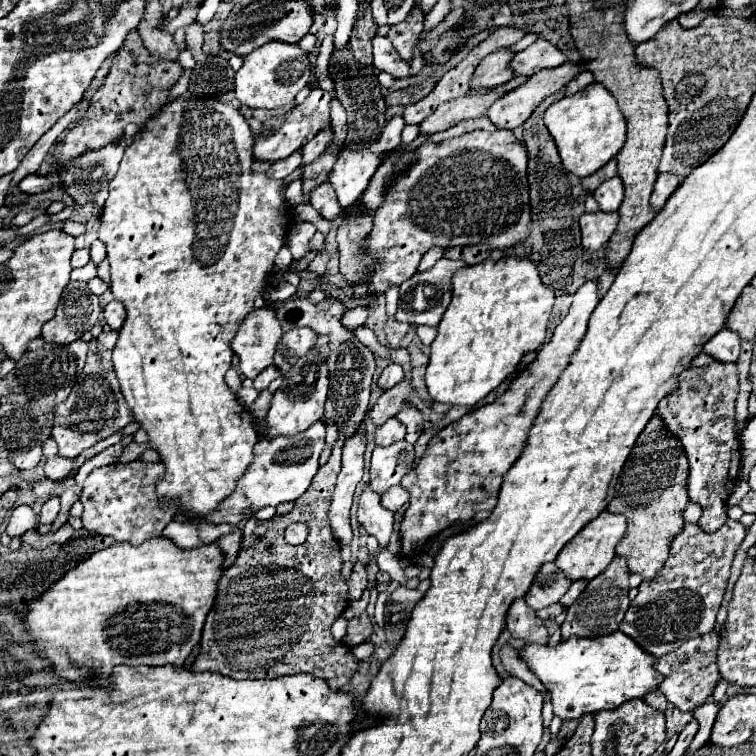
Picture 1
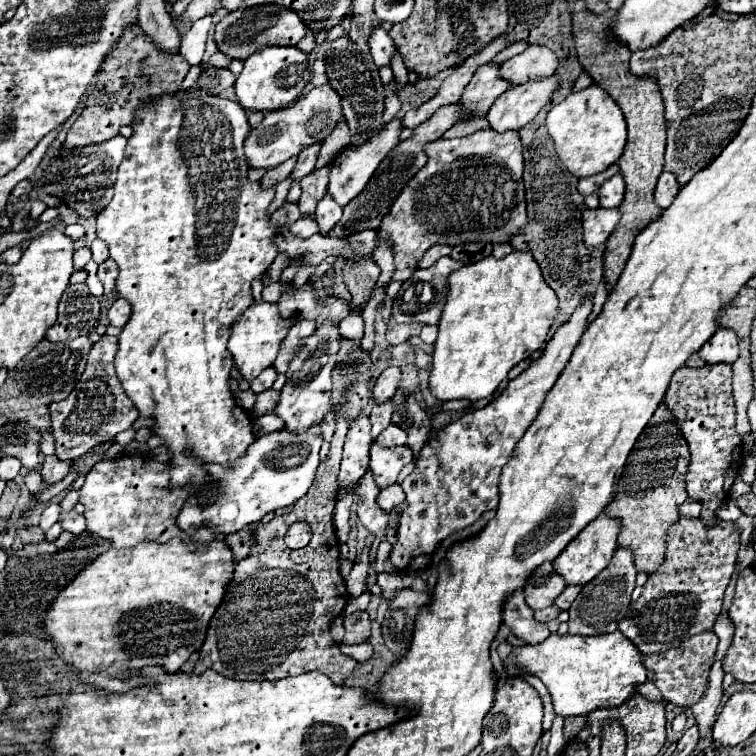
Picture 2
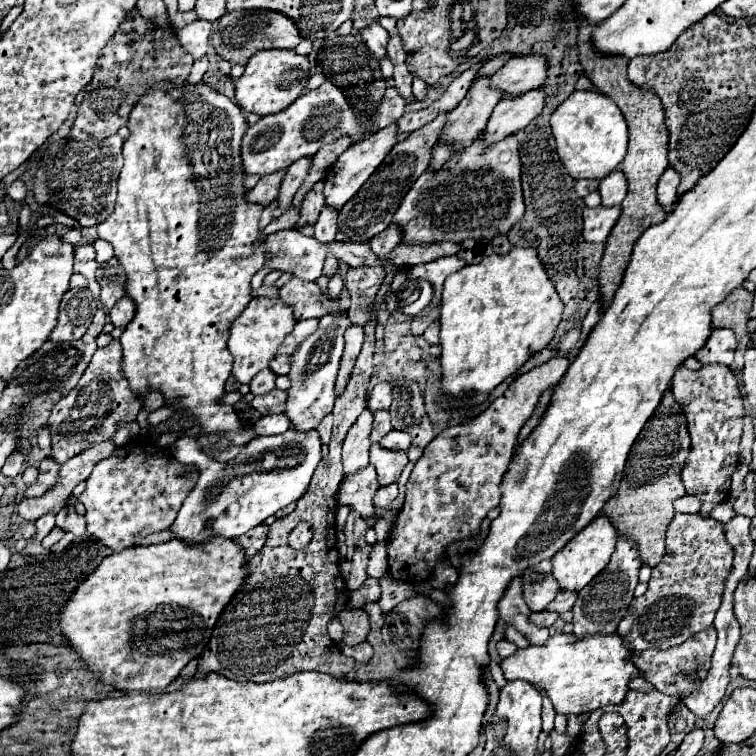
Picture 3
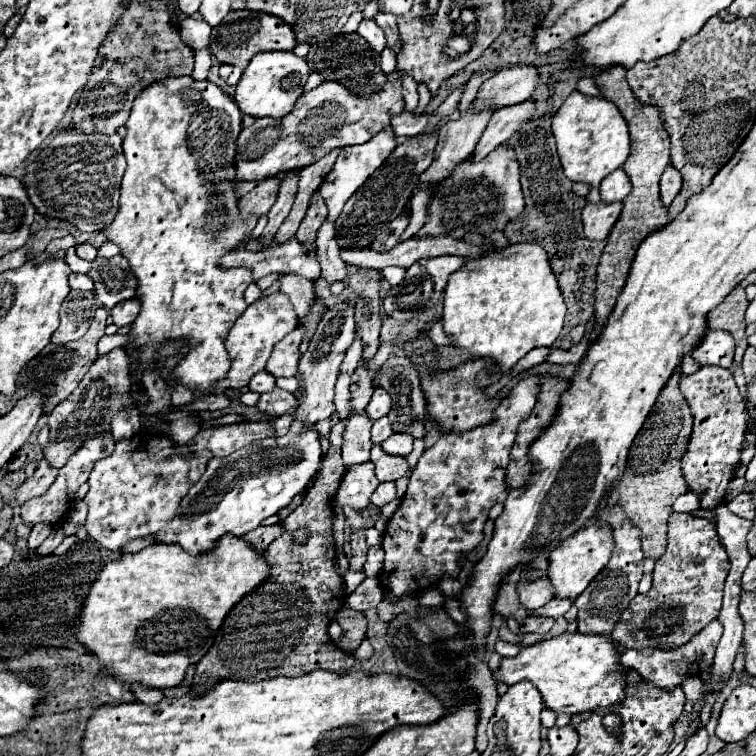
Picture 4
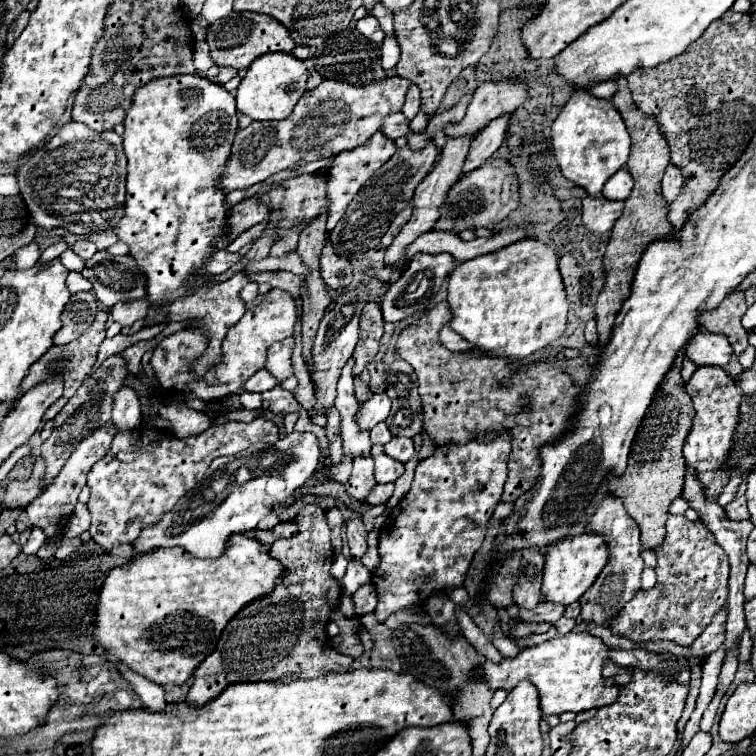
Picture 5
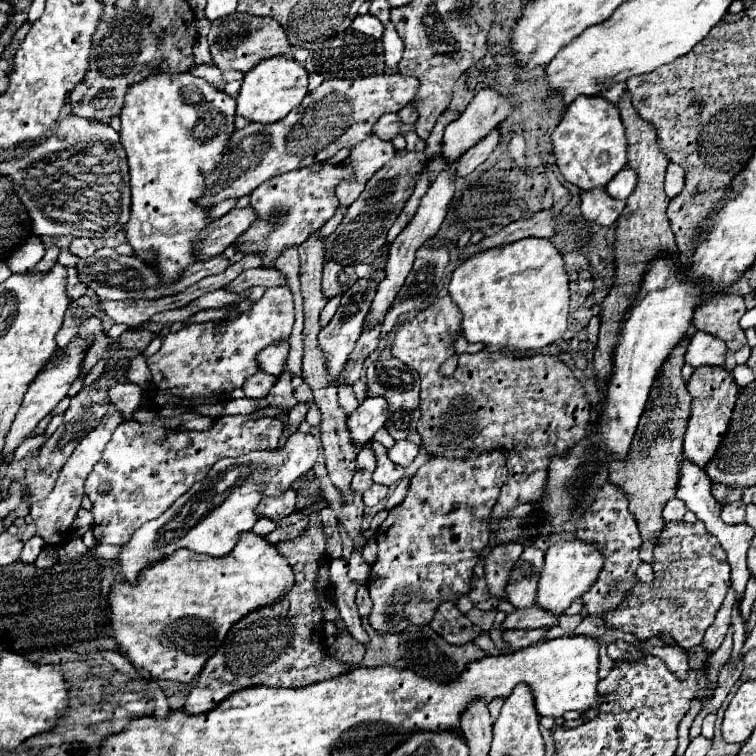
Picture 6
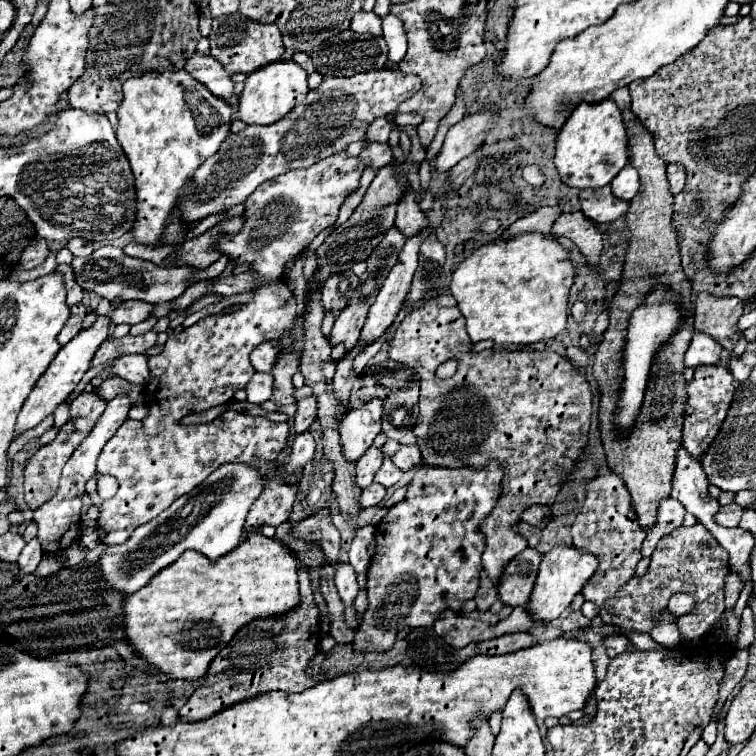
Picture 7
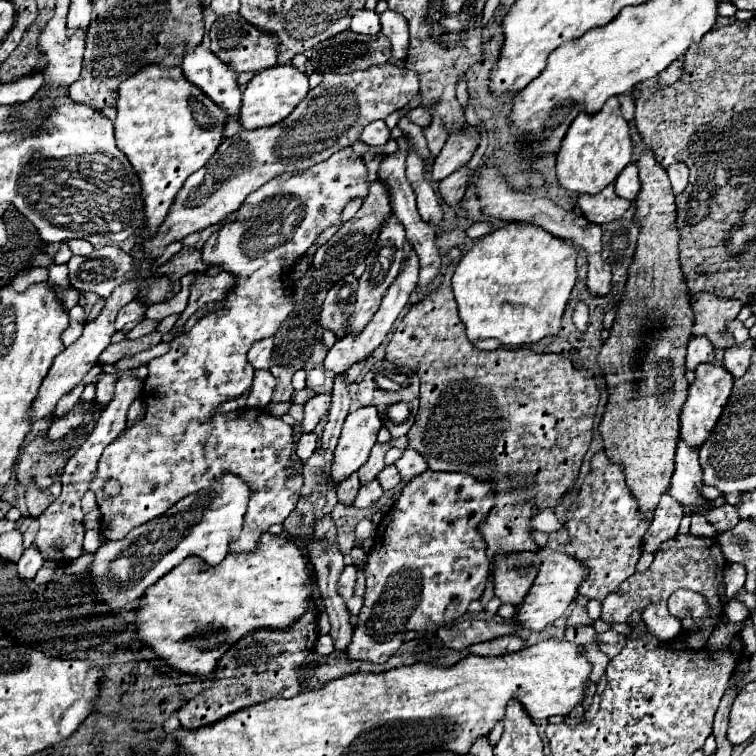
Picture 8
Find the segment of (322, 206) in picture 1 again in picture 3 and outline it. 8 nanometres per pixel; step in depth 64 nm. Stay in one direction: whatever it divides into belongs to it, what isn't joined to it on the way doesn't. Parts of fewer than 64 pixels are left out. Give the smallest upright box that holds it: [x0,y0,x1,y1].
[314,204,340,242]

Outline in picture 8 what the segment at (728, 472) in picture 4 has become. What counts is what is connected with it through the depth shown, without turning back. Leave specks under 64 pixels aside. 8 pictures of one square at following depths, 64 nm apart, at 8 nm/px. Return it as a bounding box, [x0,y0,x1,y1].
[680,364,734,448]

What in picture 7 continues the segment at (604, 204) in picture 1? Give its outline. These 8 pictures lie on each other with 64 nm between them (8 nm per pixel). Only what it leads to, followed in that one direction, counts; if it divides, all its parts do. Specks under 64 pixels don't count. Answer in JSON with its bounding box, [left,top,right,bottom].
[612,166,638,200]

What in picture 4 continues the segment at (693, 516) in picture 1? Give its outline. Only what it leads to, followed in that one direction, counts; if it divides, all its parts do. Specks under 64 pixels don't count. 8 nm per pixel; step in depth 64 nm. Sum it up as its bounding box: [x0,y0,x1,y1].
[674,492,700,512]

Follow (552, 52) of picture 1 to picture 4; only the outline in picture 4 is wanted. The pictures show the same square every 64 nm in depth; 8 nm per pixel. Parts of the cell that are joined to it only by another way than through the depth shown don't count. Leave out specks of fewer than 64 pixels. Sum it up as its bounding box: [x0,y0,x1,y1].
[474,64,538,110]

